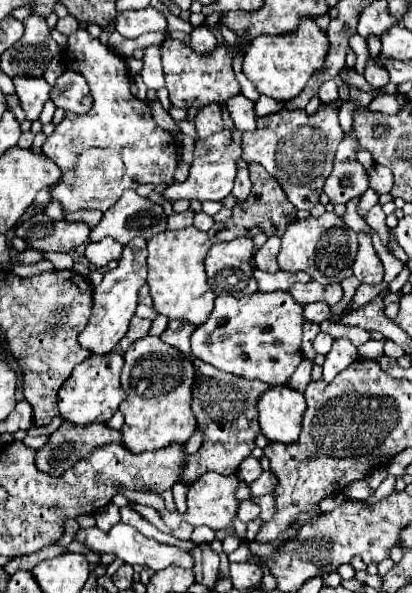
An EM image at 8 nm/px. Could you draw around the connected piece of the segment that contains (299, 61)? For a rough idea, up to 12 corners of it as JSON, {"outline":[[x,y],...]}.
{"outline":[[305,18],[297,32],[255,38],[243,72],[259,94],[299,96],[329,50]]}

